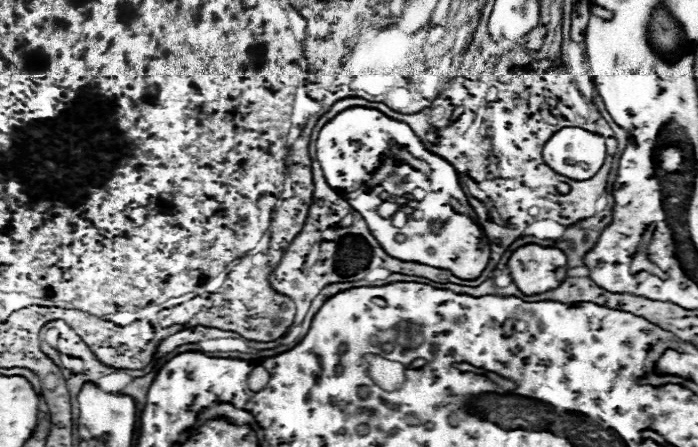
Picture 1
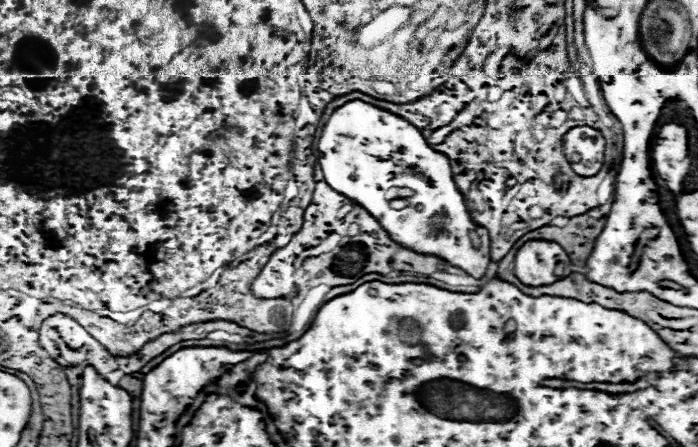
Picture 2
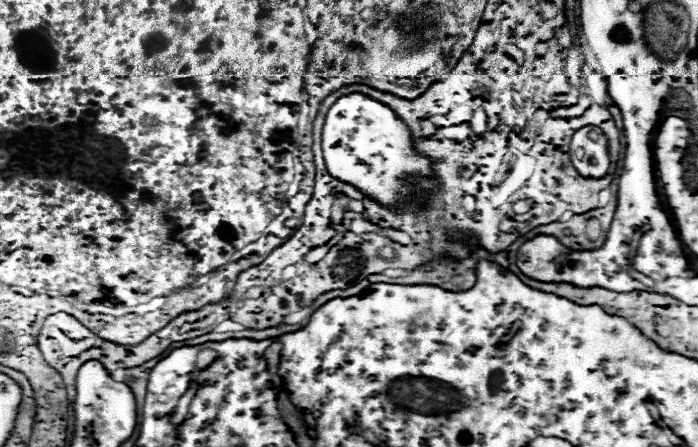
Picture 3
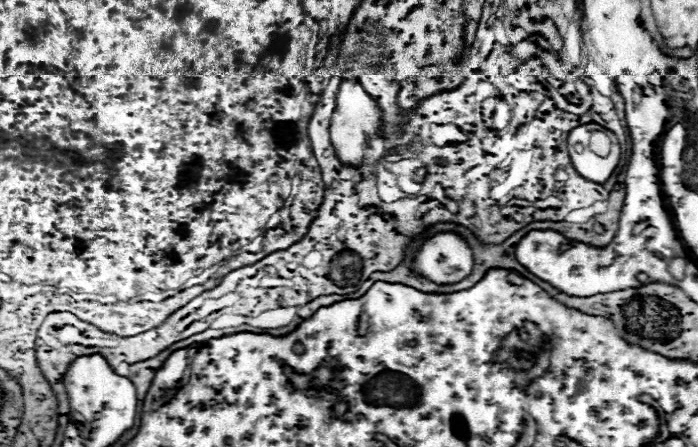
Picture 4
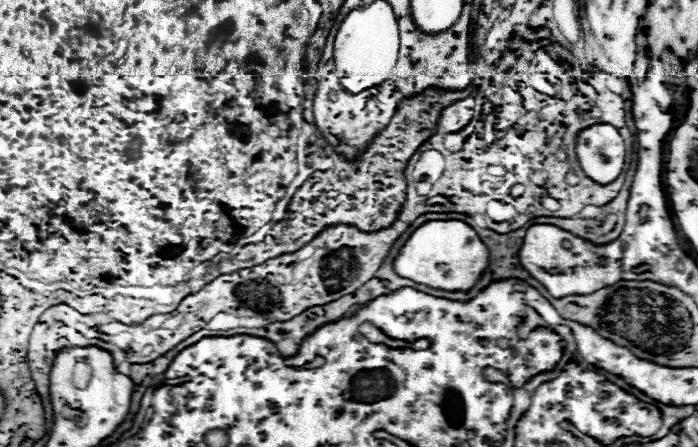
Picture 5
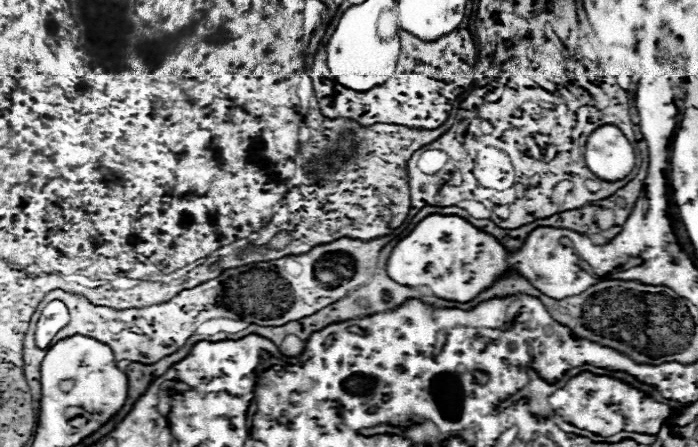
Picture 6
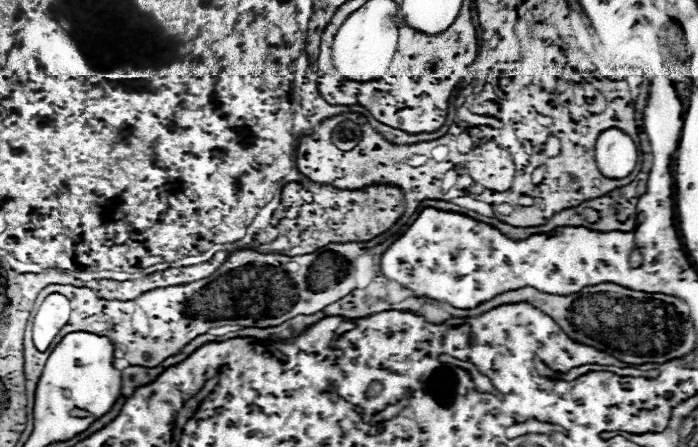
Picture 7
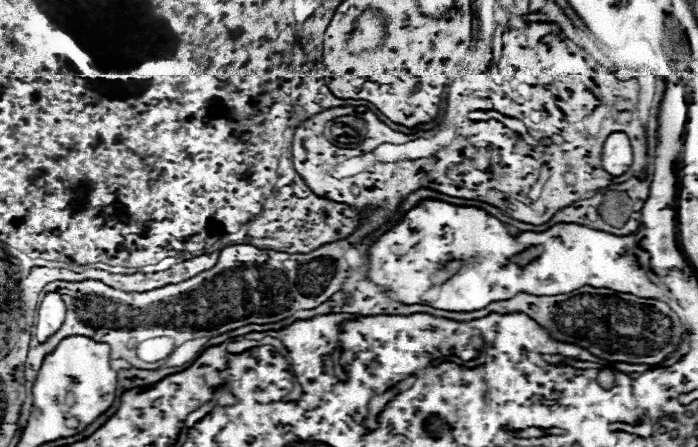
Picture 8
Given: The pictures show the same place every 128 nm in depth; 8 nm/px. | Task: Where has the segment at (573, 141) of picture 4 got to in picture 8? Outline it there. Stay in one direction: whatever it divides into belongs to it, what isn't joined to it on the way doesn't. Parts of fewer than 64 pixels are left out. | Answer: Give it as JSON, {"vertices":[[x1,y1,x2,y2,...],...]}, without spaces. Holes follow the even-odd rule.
{"vertices":[[612,132,602,146,602,166,612,176,622,176,632,166,632,146,624,132]]}

